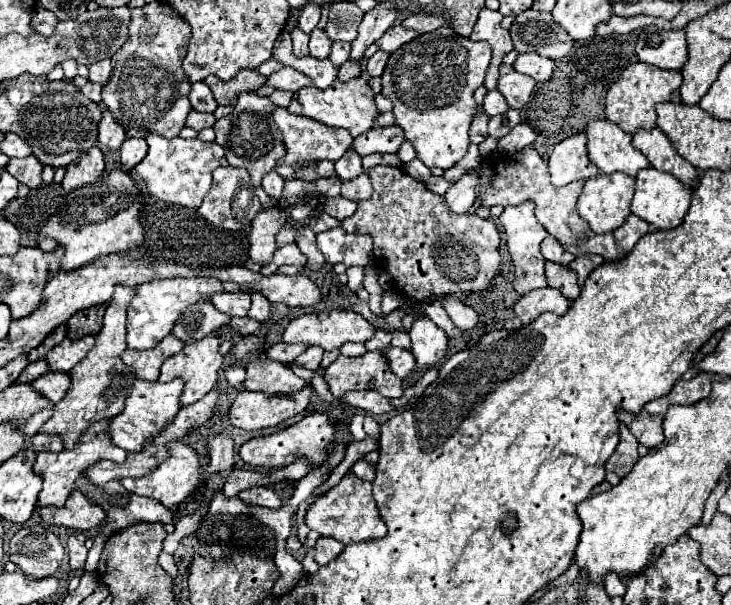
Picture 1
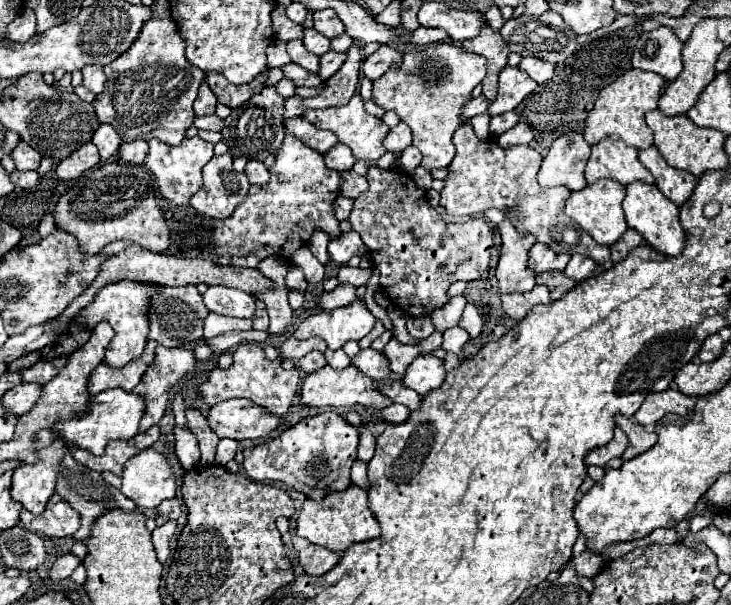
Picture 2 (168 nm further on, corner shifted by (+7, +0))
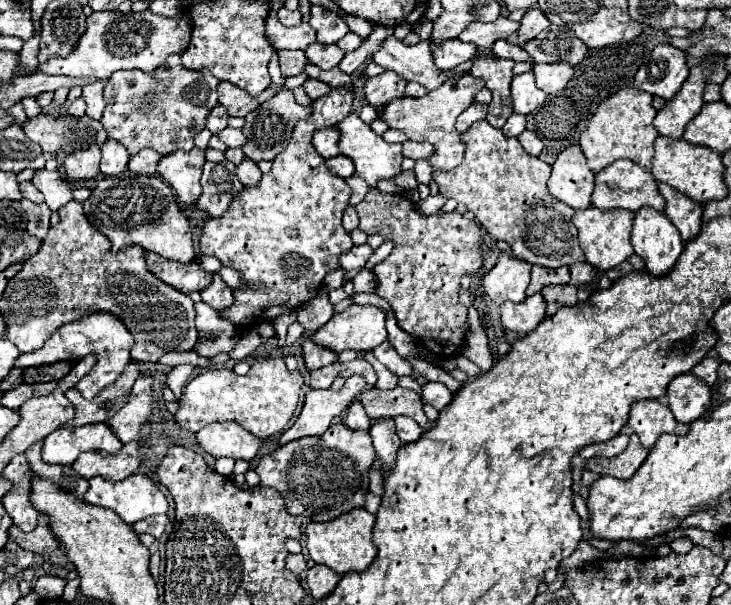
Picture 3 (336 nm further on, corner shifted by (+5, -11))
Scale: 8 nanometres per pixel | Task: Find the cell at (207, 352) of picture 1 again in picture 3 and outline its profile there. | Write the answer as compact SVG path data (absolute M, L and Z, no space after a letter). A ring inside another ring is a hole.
M140 375L132 387L132 395L128 403L110 419L112 431L122 439L122 443L140 441L142 439L142 427L146 423L152 423L152 383L154 379L150 375Z

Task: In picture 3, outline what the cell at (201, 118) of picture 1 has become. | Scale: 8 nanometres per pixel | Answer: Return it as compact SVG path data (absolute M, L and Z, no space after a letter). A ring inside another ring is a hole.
M232 127L222 129L222 131L218 133L218 137L220 137L220 141L224 141L228 147L240 147L240 145L246 141L244 135L242 135L242 131L240 131L240 129L232 129Z

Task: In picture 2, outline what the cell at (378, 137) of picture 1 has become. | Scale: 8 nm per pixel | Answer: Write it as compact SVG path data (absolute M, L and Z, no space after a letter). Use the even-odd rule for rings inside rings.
M400 122L394 128L390 128L390 132L388 132L386 140L384 140L386 150L394 152L394 154L406 150L410 144L412 144L412 132L410 132L410 128L404 122Z

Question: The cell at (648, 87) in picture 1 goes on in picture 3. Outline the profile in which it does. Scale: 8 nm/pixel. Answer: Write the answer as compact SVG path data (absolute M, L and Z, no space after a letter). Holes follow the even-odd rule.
M624 87L616 91L610 99L598 105L594 117L590 119L586 131L580 135L580 147L588 159L588 165L594 173L604 169L608 163L616 159L632 159L644 169L652 169L654 159L654 139L658 137L658 131L654 127L656 109L652 105L652 95L646 91L638 91L634 87Z

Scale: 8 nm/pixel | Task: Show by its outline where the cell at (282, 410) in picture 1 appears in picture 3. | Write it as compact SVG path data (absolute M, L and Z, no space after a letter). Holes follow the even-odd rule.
M236 421L212 423L200 429L196 433L196 439L202 445L202 449L212 457L232 457L250 461L260 449L260 439L248 433Z

